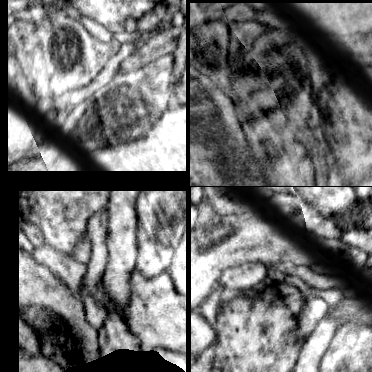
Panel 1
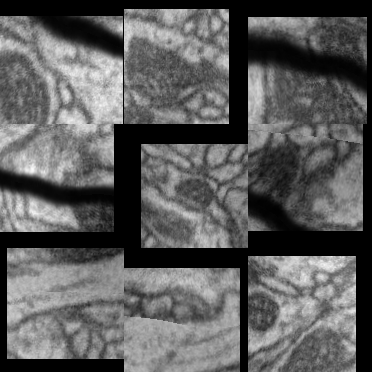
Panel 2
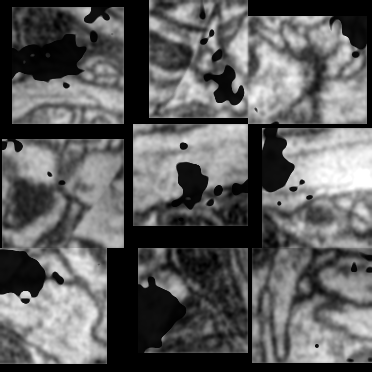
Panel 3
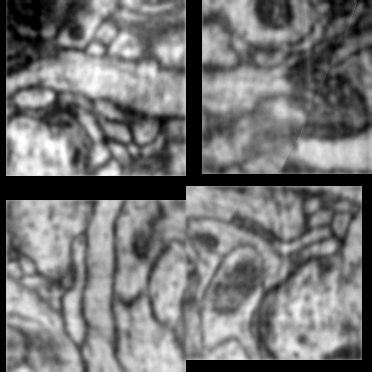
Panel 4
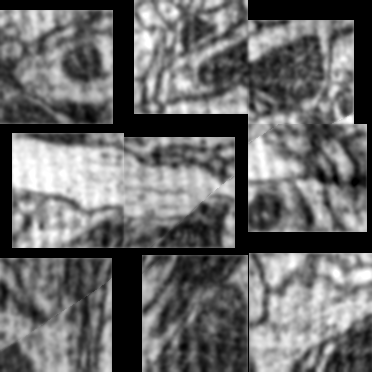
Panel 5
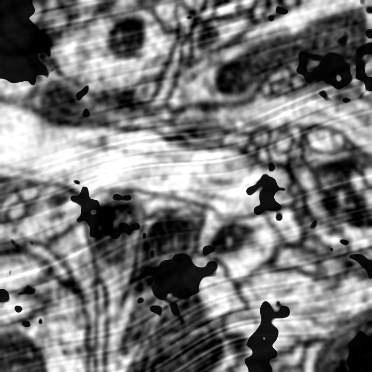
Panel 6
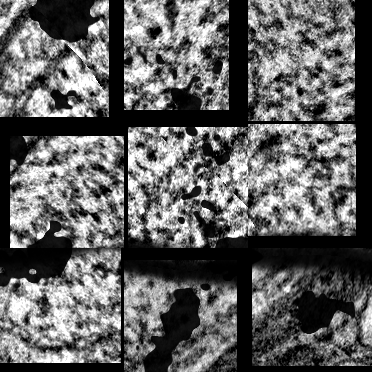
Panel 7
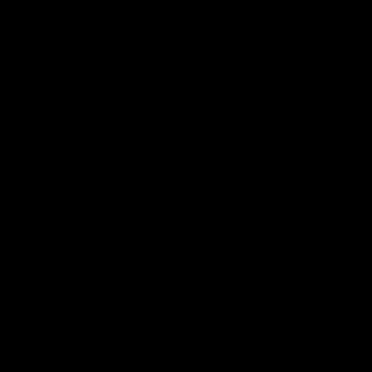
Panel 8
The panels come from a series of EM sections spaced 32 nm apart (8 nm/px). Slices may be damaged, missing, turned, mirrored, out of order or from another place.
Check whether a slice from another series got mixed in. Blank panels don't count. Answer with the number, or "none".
7

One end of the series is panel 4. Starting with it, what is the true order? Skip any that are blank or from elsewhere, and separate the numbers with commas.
4, 1, 2, 5, 6, 3

